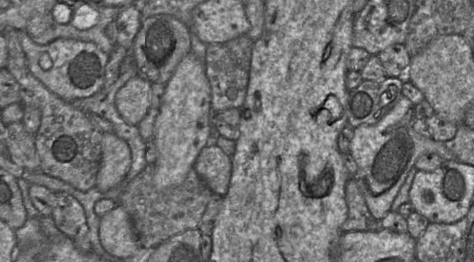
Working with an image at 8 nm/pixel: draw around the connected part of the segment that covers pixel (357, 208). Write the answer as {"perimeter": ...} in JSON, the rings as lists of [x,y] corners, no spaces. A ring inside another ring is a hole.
{"perimeter":[[[354,178],[346,184],[345,198],[348,206],[348,218],[341,231],[371,231],[379,227],[379,222],[371,215],[363,194]]]}

